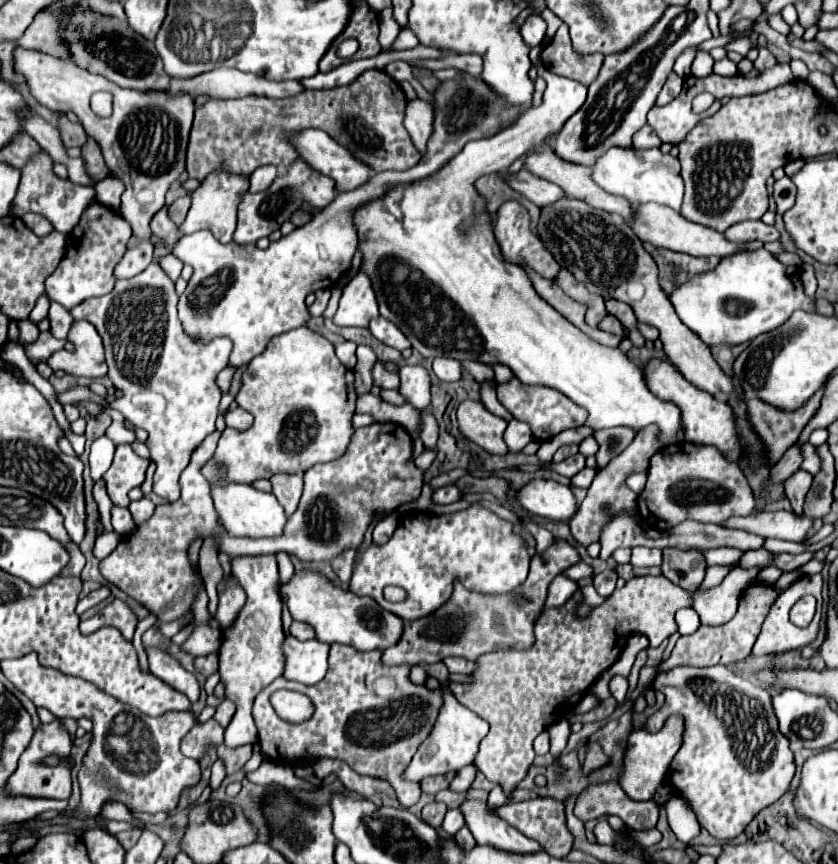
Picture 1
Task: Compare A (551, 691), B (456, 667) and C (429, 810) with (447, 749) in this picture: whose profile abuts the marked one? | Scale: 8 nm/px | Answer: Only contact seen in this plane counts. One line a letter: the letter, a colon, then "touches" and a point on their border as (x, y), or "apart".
A: touches (477, 715)
B: apart
C: apart

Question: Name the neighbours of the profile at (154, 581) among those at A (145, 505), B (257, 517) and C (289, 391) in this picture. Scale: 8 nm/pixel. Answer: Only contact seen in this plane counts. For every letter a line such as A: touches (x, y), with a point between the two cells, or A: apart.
A: touches (148, 519)
B: touches (213, 503)
C: touches (208, 461)

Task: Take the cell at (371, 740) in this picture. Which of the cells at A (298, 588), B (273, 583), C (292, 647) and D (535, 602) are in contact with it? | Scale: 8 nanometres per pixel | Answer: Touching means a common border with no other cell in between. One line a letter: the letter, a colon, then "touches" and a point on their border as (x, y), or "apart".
A: touches (355, 648)
B: touches (252, 707)
C: touches (318, 681)
D: touches (392, 666)

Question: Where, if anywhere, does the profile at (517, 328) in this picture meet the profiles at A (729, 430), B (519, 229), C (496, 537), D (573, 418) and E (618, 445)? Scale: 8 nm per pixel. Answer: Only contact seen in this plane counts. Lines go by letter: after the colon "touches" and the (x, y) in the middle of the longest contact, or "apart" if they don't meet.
A: touches (663, 398)
B: touches (500, 249)
C: apart
D: touches (557, 391)
E: touches (616, 426)

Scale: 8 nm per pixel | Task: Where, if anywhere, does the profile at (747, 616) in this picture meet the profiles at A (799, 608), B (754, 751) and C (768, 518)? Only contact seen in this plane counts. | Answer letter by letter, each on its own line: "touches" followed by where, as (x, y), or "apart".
A: apart
B: touches (695, 666)
C: apart

